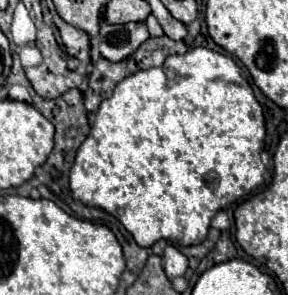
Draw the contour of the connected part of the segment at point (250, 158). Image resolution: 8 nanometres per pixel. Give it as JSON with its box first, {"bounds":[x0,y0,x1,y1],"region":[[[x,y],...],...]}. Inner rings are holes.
{"bounds":[70,47,266,247],"region":[[[194,47],[182,55],[170,55],[164,61],[164,65],[160,65],[160,67],[152,67],[152,69],[144,69],[144,71],[136,71],[136,73],[128,75],[124,81],[120,81],[116,85],[112,97],[108,97],[100,103],[92,129],[90,129],[86,141],[80,145],[74,165],[70,169],[70,191],[72,191],[74,199],[80,199],[84,205],[100,207],[100,209],[108,211],[110,215],[114,215],[134,235],[134,239],[140,247],[150,247],[158,239],[170,239],[170,243],[176,247],[198,245],[206,239],[210,219],[220,209],[236,203],[242,197],[245,199],[246,195],[250,195],[252,191],[263,185],[266,167],[260,159],[260,153],[264,149],[264,137],[266,137],[266,121],[264,121],[262,107],[256,101],[250,83],[242,77],[236,61],[230,55],[218,53],[208,47]]]}

